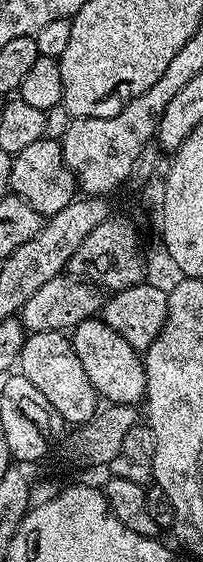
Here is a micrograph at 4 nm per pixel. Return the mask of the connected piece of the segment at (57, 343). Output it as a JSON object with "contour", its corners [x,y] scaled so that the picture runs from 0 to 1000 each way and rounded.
{"contour":[[[167,589],[128,594],[123,612],[103,623],[94,664],[251,714],[271,735],[315,746],[325,754],[394,756],[438,753],[488,730],[488,705],[409,658],[389,635],[369,635],[360,612],[296,589]]]}

